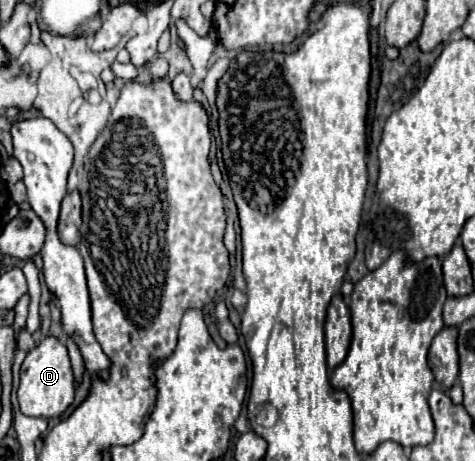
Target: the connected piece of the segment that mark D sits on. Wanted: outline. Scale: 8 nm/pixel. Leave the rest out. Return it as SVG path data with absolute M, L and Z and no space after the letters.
M48 336L34 350L28 352L22 364L18 402L20 410L26 416L40 416L40 418L60 418L66 412L66 408L74 402L74 376L70 356L66 346L58 338Z

